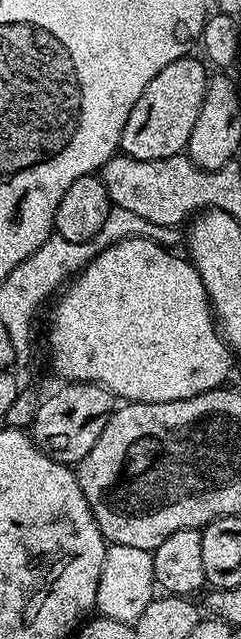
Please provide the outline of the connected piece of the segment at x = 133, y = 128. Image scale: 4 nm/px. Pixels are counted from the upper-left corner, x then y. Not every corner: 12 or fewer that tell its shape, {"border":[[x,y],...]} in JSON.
{"border":[[185,56],[146,84],[120,137],[128,157],[187,147],[210,77]]}

